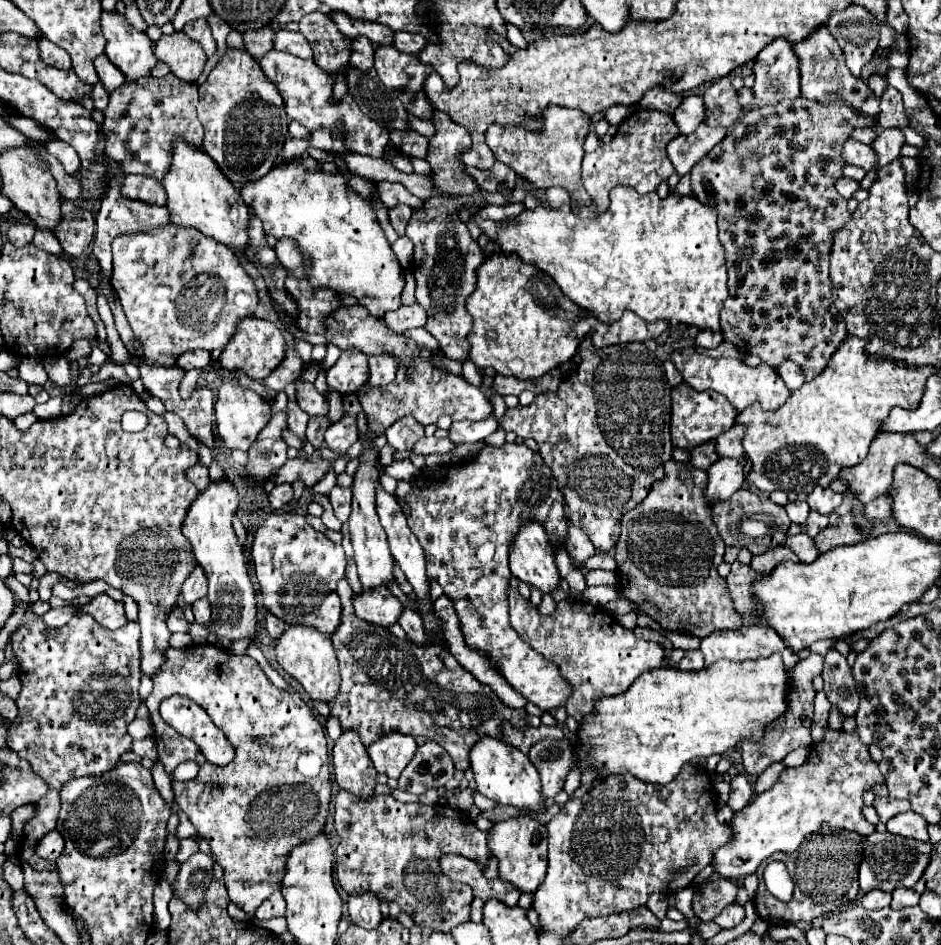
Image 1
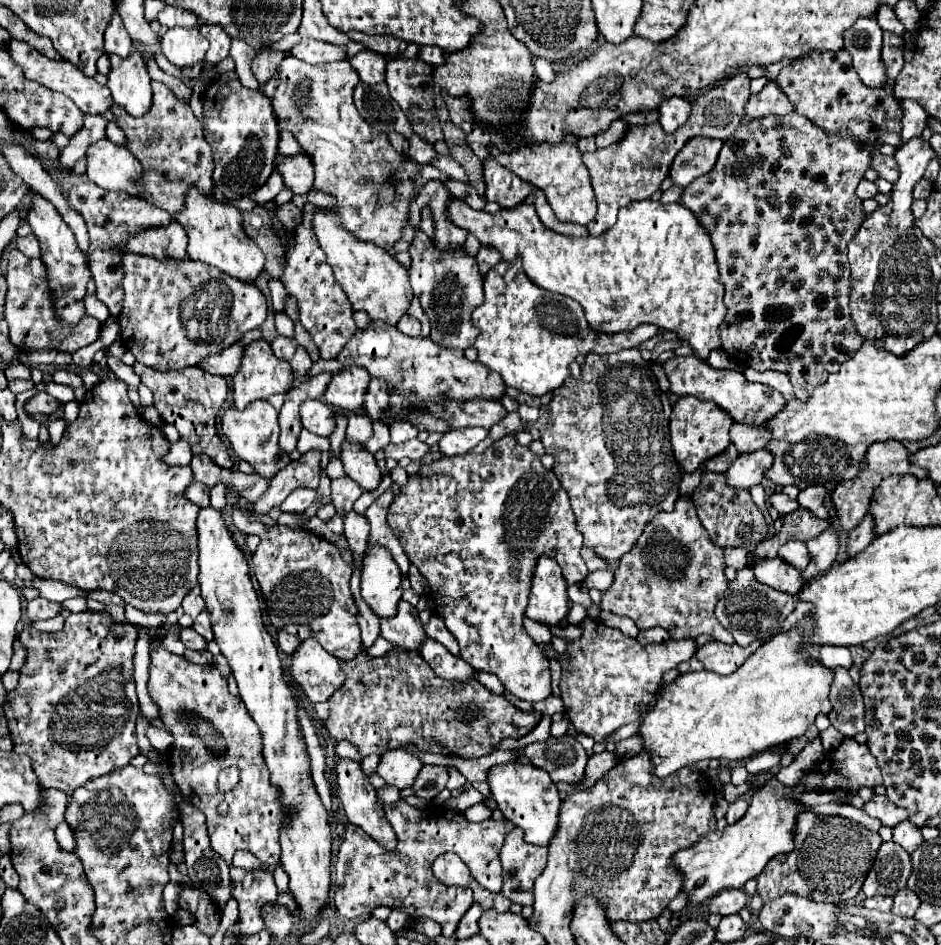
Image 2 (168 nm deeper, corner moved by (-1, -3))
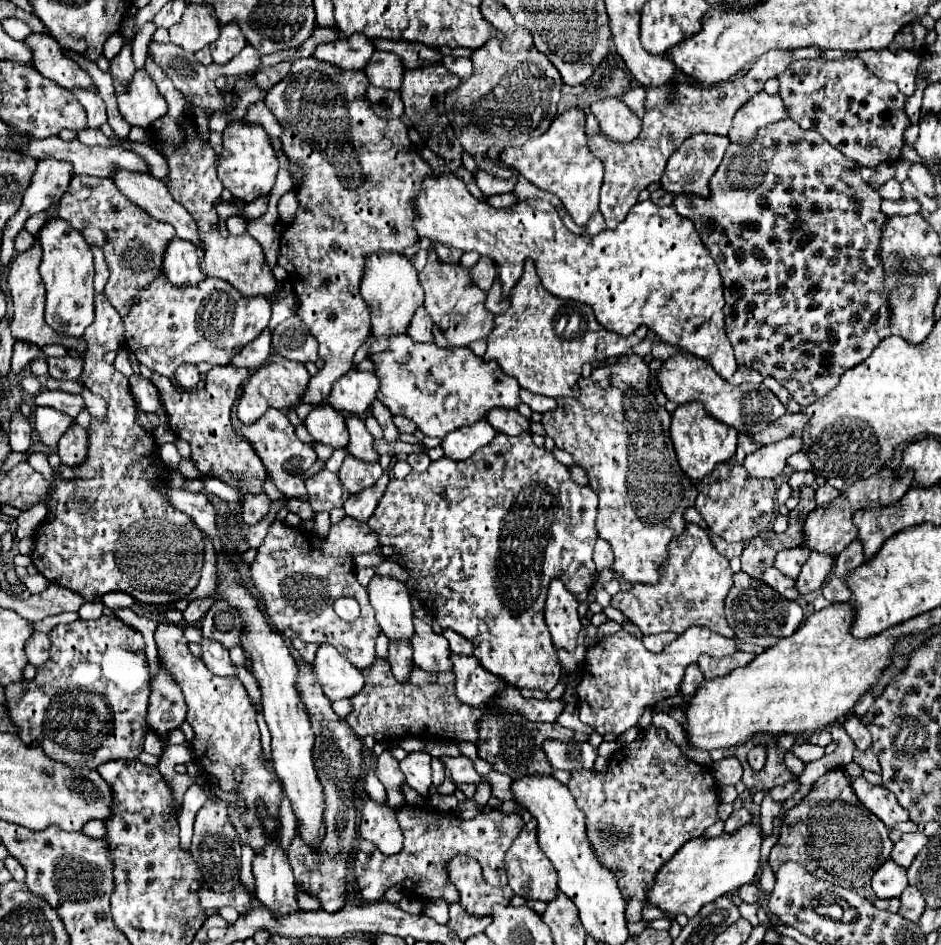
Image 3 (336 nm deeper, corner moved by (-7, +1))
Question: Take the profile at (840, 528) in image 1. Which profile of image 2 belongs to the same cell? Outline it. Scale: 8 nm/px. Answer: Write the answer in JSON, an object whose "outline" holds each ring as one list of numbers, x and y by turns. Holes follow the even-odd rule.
{"outline":[[828,527,824,533,820,533,816,539,810,539,806,543,810,551,810,563,802,571,802,579,810,581,812,577,828,571,832,563,836,561,836,551,838,551,838,535,834,527]]}

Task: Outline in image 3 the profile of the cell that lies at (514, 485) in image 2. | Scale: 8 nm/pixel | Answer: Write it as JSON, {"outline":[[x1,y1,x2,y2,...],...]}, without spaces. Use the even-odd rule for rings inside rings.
{"outline":[[498,433,490,445,478,449,478,453,474,453,474,457,468,457,466,461,454,461,454,459,442,457,438,461,432,461,424,473,412,471,406,479,392,479,386,493,382,495,376,511,374,511,374,517,370,517,368,525,378,535,382,545,392,545,398,549,398,553,402,553,402,557,398,557,398,563,412,569,412,575,406,583,408,589,414,589,414,587,418,589,424,603,434,611,440,627,454,629,462,637,474,641,474,657,480,659,480,665,486,671,502,677,510,685,518,685,518,687,526,687,526,689,540,689,540,691,548,693,560,679,560,661,558,661,556,649,552,645,550,633,548,633,544,617,542,617,542,609,544,609,544,601,546,601,546,593,548,593,548,583,552,577,560,577,564,581,566,589,574,595,592,589,594,579,596,579,592,551,594,551,594,543,598,539,598,533,594,527,596,505,598,505,598,501,594,497,594,491,590,487,576,485,572,481,566,465,556,461,548,449,536,447,530,439,530,433,520,433,514,437]]}

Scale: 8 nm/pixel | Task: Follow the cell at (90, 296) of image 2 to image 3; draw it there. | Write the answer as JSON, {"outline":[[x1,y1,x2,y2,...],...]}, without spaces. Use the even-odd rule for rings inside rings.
{"outline":[[92,247,92,253,94,253,94,267,96,267,96,277,94,277,94,291,96,293,102,293,104,291,104,285,108,281,108,265,102,257,102,251,98,247]]}

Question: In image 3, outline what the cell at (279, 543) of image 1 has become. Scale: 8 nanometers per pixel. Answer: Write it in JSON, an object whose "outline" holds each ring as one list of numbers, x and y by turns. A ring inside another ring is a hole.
{"outline":[[350,517,332,525,328,537,288,527,284,521,274,521,252,563,252,581,258,595,264,599,266,613,276,631,288,639,300,637,302,641,318,645,328,643,358,669,370,665,376,657,374,643,380,629,374,619,374,609,370,609,366,589,356,579,354,557,358,553,376,551,376,547,378,537,374,531,368,525,358,525,358,521],[340,597,354,597,360,603,360,619,346,623,334,613,334,601]]}

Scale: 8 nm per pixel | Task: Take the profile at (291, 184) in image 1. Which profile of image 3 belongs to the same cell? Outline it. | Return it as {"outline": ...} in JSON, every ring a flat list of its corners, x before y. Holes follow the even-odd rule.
{"outline":[[372,253,366,257,360,293,370,309,372,333,376,335,376,341,372,343,372,353,386,349,386,341,390,335,404,333,410,317,424,303,424,291,418,281,418,271,406,257,398,253]]}

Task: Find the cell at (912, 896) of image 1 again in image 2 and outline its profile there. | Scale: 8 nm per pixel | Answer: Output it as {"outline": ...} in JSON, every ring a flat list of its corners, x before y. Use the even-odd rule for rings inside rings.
{"outline":[[900,889,900,893,894,895,892,913,900,917,914,917,918,905,920,905,920,899,916,897,916,893,912,893,910,889]]}

